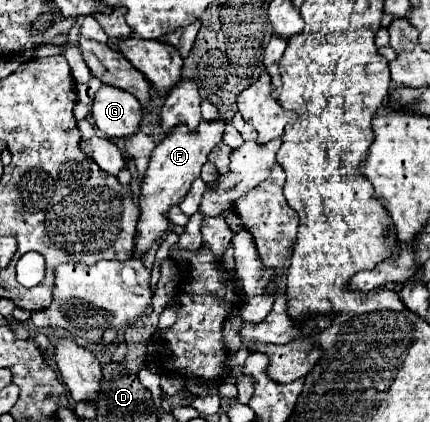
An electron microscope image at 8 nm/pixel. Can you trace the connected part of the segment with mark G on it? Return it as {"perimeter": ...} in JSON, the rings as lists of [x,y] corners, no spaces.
{"perimeter":[[[102,84],[92,102],[92,118],[104,136],[126,138],[138,130],[142,106],[130,92]]]}

